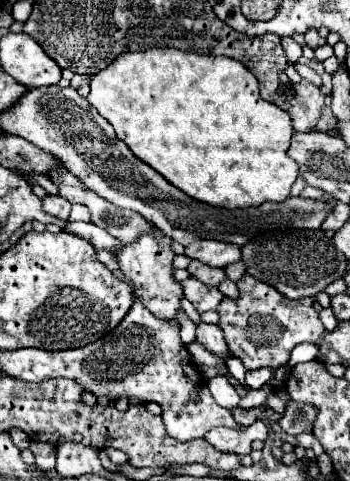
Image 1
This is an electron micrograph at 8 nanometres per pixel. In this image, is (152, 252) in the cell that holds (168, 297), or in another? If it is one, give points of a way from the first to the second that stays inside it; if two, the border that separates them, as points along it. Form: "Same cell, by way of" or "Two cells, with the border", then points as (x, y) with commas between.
Same cell, by way of (166, 295)

